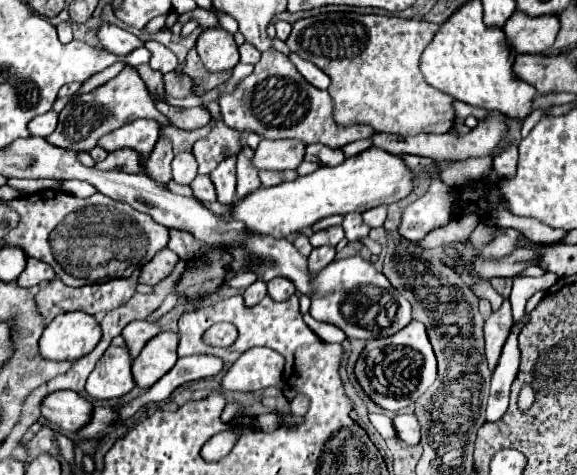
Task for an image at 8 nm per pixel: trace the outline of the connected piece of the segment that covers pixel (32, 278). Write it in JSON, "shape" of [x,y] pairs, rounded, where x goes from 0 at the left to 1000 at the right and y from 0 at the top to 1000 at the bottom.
{"shape":[[[49,543],[49,556],[45,556],[45,568],[31,581],[31,598],[38,602],[38,606],[55,606],[55,602],[62,602],[62,598],[69,598],[69,594],[87,594],[87,589],[94,589],[97,585],[97,577],[94,577],[94,568],[83,560],[83,556],[76,556],[76,552],[69,552],[69,547],[59,547],[59,543]]]}

